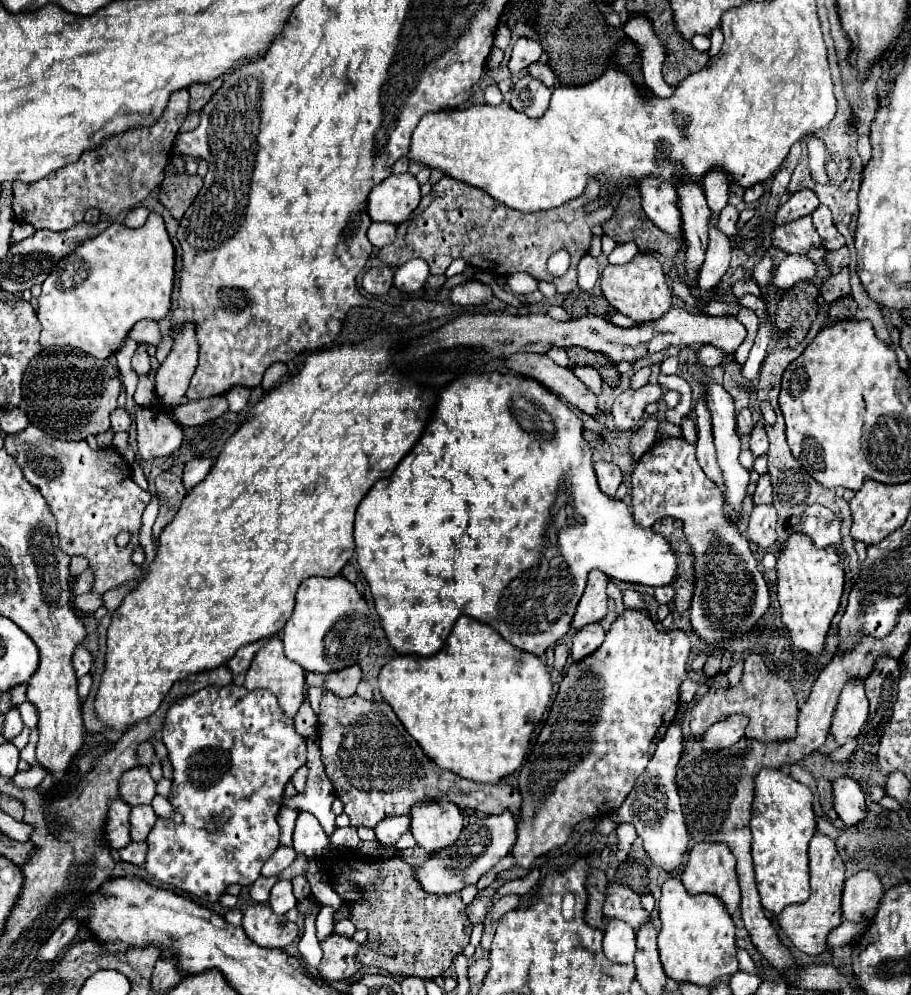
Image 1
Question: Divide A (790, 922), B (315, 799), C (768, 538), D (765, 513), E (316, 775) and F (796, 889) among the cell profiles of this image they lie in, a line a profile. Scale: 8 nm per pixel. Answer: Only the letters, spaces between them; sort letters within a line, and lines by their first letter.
A
B E
C D
F

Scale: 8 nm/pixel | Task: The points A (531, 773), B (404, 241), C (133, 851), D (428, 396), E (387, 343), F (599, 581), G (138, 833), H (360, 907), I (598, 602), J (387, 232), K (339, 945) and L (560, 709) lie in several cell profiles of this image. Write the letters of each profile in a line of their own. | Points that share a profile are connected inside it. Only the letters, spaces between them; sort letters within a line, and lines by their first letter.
A L
B
C
D E
F I
G
H
J
K

